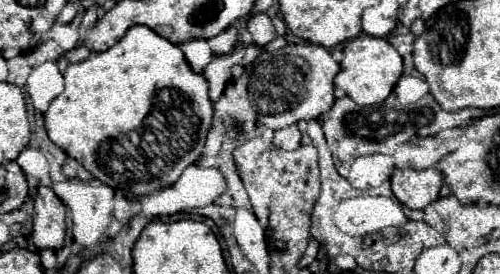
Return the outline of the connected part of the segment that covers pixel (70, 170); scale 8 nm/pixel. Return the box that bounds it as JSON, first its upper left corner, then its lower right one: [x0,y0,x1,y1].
[64,157,94,181]

